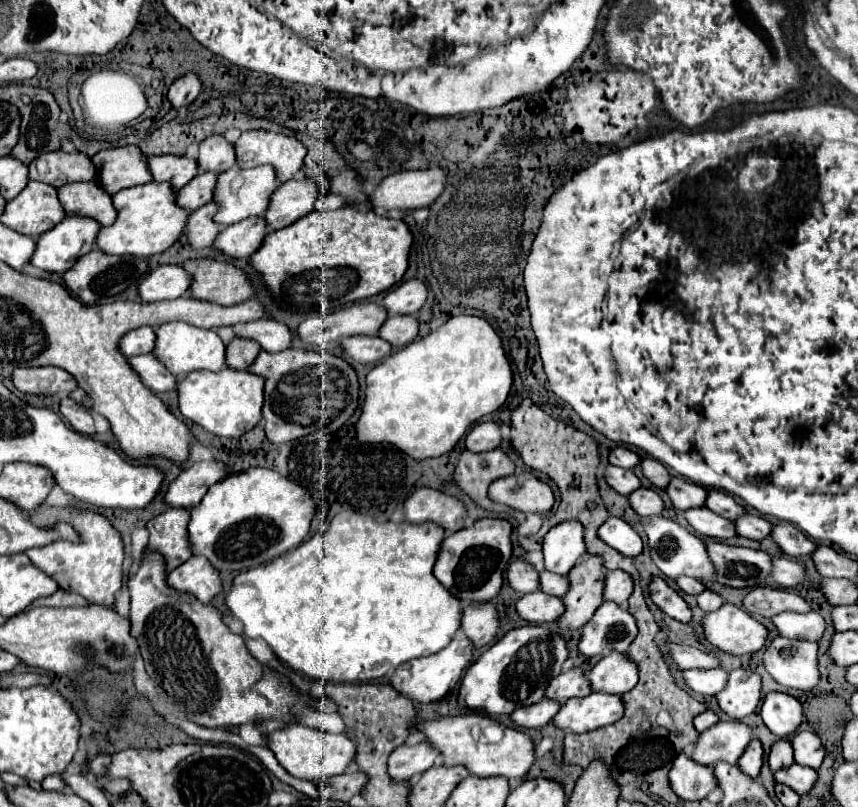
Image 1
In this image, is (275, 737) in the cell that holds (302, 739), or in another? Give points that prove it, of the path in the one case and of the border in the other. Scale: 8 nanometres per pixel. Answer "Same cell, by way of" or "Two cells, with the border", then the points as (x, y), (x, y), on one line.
Same cell, by way of (292, 746)

